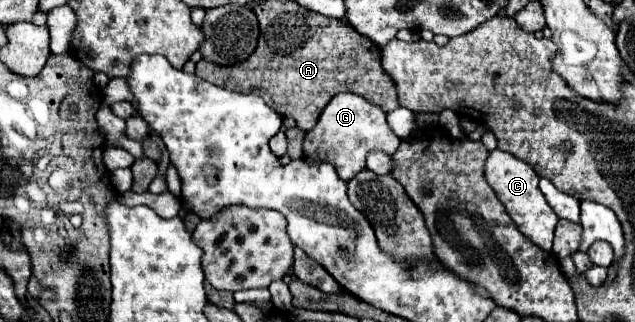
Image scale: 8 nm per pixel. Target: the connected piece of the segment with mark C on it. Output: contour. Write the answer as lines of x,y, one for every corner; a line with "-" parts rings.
497,148
487,158
485,178
487,178
489,186
495,190
497,198
505,204
507,214
511,216
511,220
515,222
519,232
523,236
527,236
531,242
535,242
537,246
541,246
543,250
549,252
551,246
553,246
553,232
555,232
555,226
557,226
559,218
551,210
551,206
547,204
545,196
541,194
541,190
539,190
539,176
533,172
533,168
527,166
525,162
521,162
519,158
513,158
513,154
501,152

